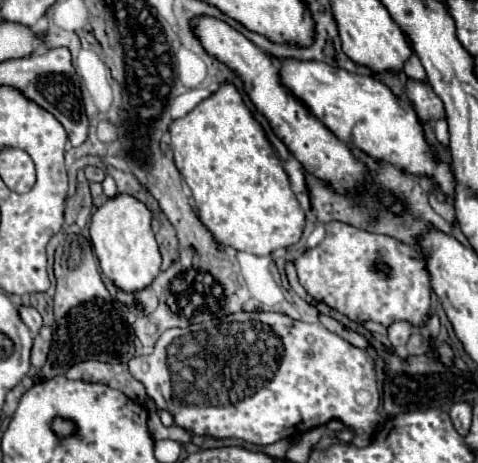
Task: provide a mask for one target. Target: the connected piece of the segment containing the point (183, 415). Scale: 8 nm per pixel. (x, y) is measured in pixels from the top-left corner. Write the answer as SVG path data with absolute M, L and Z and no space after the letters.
M235 312L213 320L213 324L199 322L187 328L169 328L159 336L149 356L129 362L129 372L143 382L157 410L161 404L171 412L177 426L197 436L237 438L247 444L267 446L283 438L301 436L329 420L341 420L345 426L367 434L375 434L383 426L383 418L377 412L375 368L365 350L351 346L321 324L307 324L279 312Z

